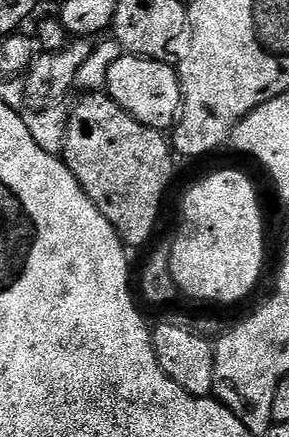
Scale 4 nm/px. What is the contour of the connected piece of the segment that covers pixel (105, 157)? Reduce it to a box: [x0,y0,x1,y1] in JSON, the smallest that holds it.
[61,93,175,248]

